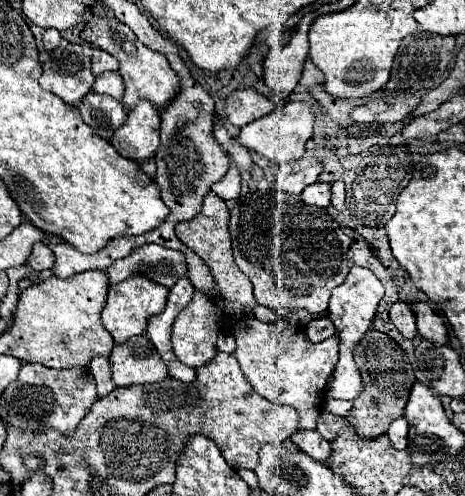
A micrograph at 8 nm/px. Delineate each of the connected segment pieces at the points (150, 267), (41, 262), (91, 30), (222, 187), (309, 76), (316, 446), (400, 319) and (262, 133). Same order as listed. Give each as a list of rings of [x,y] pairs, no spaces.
[[[147,243],[139,249],[135,249],[129,257],[115,261],[113,267],[107,269],[109,273],[109,283],[121,283],[125,281],[131,273],[143,273],[149,279],[167,285],[169,289],[177,283],[177,279],[187,275],[187,261],[181,251],[161,247],[155,243]]]
[[[37,243],[37,245],[33,247],[33,253],[29,255],[27,263],[33,267],[35,273],[39,273],[39,271],[43,271],[43,269],[53,267],[53,253],[51,253],[51,249],[49,249],[47,245]]]
[[[113,15],[95,17],[93,21],[89,21],[89,25],[85,27],[85,31],[81,35],[93,47],[101,47],[103,51],[111,53],[119,61],[119,73],[121,73],[121,77],[125,81],[125,95],[121,99],[121,103],[123,103],[125,109],[131,111],[141,99],[147,99],[157,111],[163,111],[165,107],[169,107],[169,103],[181,91],[179,75],[171,69],[169,61],[161,53],[151,51],[141,41],[137,41],[135,33],[127,25],[123,25],[121,21],[117,21],[117,17],[113,17]]]
[[[229,167],[229,171],[225,173],[225,177],[221,181],[217,181],[215,185],[211,185],[211,191],[215,191],[219,197],[227,199],[237,199],[241,193],[241,175],[237,167]]]
[[[305,59],[303,75],[301,75],[299,85],[303,85],[303,87],[313,87],[313,85],[321,85],[323,81],[325,81],[325,79],[323,79],[323,73],[313,65],[311,59]]]
[[[305,431],[305,433],[297,433],[293,435],[293,441],[301,447],[301,451],[305,451],[309,457],[313,457],[319,463],[325,463],[333,451],[331,451],[331,443],[325,441],[319,431]]]
[[[403,301],[393,303],[393,307],[389,311],[389,319],[405,339],[415,339],[419,335],[417,327],[415,327],[415,313],[411,311],[411,307],[407,303],[403,303]]]
[[[289,101],[283,107],[275,109],[273,113],[241,127],[241,131],[235,139],[245,149],[259,153],[259,155],[265,155],[273,163],[289,163],[289,161],[301,159],[301,155],[305,153],[305,143],[311,137],[311,133],[313,133],[313,113],[311,113],[311,109],[305,103]]]

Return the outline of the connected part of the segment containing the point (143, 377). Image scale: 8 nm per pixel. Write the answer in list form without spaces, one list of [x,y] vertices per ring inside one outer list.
[[[145,333],[125,343],[115,343],[109,361],[117,387],[149,385],[169,377],[163,359]]]

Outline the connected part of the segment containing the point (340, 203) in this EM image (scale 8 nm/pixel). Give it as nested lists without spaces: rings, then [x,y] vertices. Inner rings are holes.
[[[335,181],[333,183],[333,199],[331,199],[331,205],[337,211],[343,211],[345,209],[345,185],[343,185],[343,181]]]

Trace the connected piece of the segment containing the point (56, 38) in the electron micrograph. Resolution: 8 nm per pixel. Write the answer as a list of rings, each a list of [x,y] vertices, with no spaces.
[[[47,29],[45,35],[43,35],[43,43],[45,43],[45,49],[47,51],[53,51],[61,41],[61,33],[55,31],[55,29]]]

